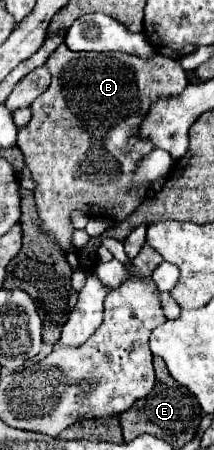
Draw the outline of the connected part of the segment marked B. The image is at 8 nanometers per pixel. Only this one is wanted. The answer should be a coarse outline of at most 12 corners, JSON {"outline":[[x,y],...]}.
{"outline":[[72,52],[18,130],[40,228],[68,254],[70,214],[120,222],[154,148],[152,104],[178,60]]}

